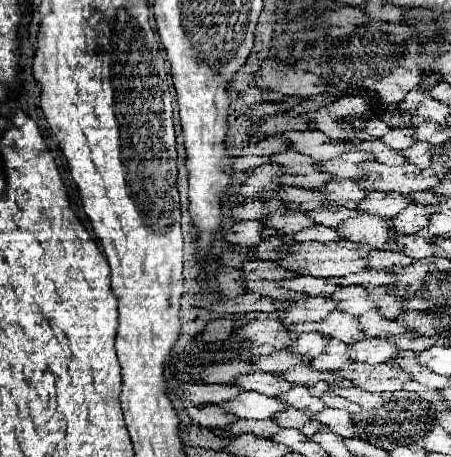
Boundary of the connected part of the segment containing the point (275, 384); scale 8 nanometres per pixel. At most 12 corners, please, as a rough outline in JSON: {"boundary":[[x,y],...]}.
{"boundary":[[272,372],[246,374],[236,382],[242,390],[282,396],[292,382]]}

